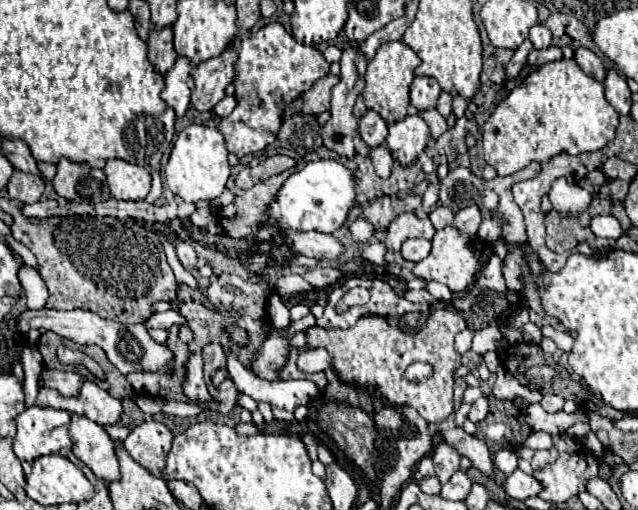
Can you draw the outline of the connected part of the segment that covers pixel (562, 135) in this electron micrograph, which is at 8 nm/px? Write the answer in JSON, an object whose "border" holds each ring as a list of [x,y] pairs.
{"border":[[[563,58],[557,62],[549,62],[539,70],[535,70],[533,74],[529,74],[521,86],[517,86],[503,102],[499,102],[495,112],[485,122],[483,126],[485,162],[497,170],[497,176],[509,176],[525,168],[529,162],[545,164],[561,152],[581,154],[581,152],[601,150],[607,142],[613,140],[617,124],[619,124],[619,114],[605,100],[601,82],[583,74],[583,70],[575,60]]]}

